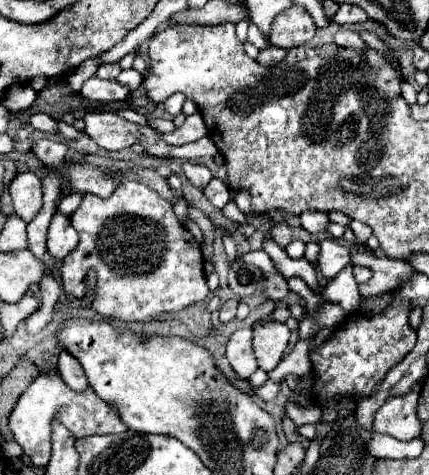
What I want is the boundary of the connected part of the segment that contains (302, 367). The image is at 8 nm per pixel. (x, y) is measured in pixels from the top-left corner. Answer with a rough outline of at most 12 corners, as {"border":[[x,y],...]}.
{"border":[[298,342],[294,350],[268,376],[282,382],[288,374],[308,374],[308,344]]}

